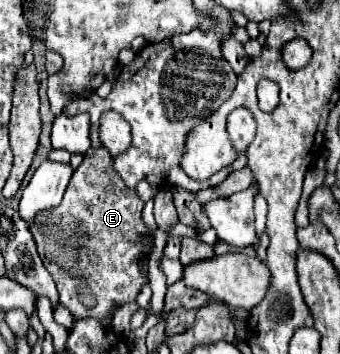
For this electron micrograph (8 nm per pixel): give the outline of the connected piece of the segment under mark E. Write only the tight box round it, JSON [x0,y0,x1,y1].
[29,148,155,320]

